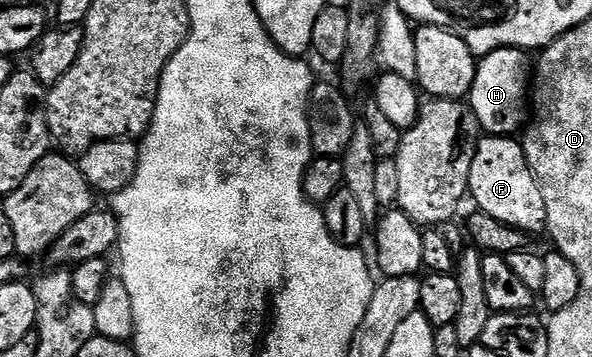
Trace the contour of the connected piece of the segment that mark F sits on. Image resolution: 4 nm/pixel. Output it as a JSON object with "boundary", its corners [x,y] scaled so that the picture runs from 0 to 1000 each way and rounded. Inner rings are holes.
{"boundary":[[[814,384],[806,392],[801,417],[801,448],[794,465],[792,555],[801,555],[801,580],[824,597],[824,608],[838,608],[838,619],[851,619],[851,630],[870,636],[875,647],[900,653],[916,647],[922,633],[922,577],[909,501],[895,479],[889,431],[880,398],[868,384]]]}

